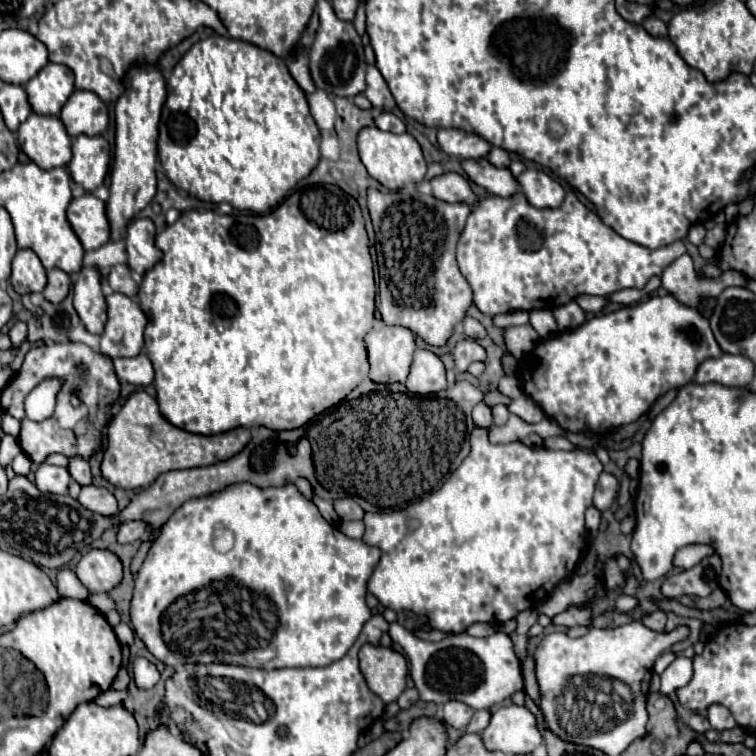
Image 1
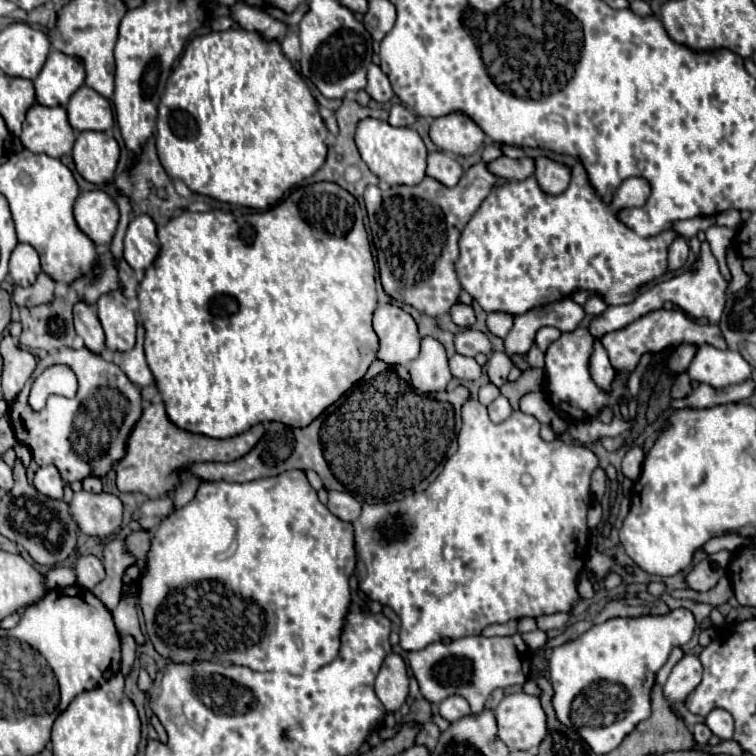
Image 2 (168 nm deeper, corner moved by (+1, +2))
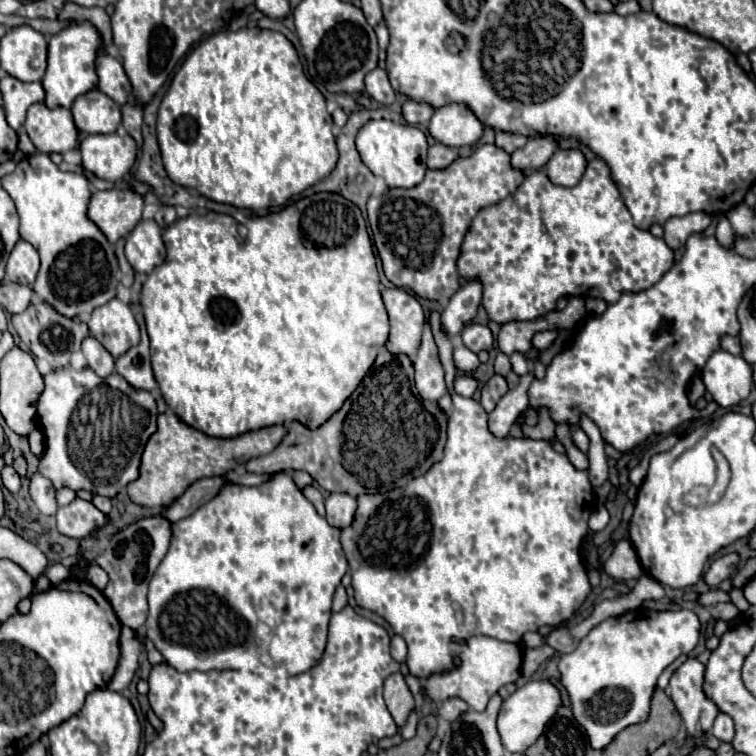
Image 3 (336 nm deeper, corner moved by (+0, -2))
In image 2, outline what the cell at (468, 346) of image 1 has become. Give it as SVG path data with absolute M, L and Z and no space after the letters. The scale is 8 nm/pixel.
M462 330L460 334L454 336L454 346L460 356L476 356L476 354L490 354L490 340L486 334L478 330Z

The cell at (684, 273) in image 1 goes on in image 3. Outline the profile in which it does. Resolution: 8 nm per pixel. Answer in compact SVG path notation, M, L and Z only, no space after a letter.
M691 212L679 218L669 218L663 224L663 240L669 248L681 248L685 246L685 240L695 234L703 232L711 224L711 216L707 212Z

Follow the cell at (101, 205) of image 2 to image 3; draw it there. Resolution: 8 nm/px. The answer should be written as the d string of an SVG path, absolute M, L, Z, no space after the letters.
M131 188L95 192L89 202L89 218L101 228L111 244L125 238L141 220L143 196Z

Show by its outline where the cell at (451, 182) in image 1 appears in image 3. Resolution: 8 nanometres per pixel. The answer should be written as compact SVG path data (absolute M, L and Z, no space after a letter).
M433 144L433 146L429 146L429 156L427 156L427 166L429 168L445 168L445 166L449 166L453 160L455 160L455 150L453 148L449 148L449 146L445 146L445 144Z

